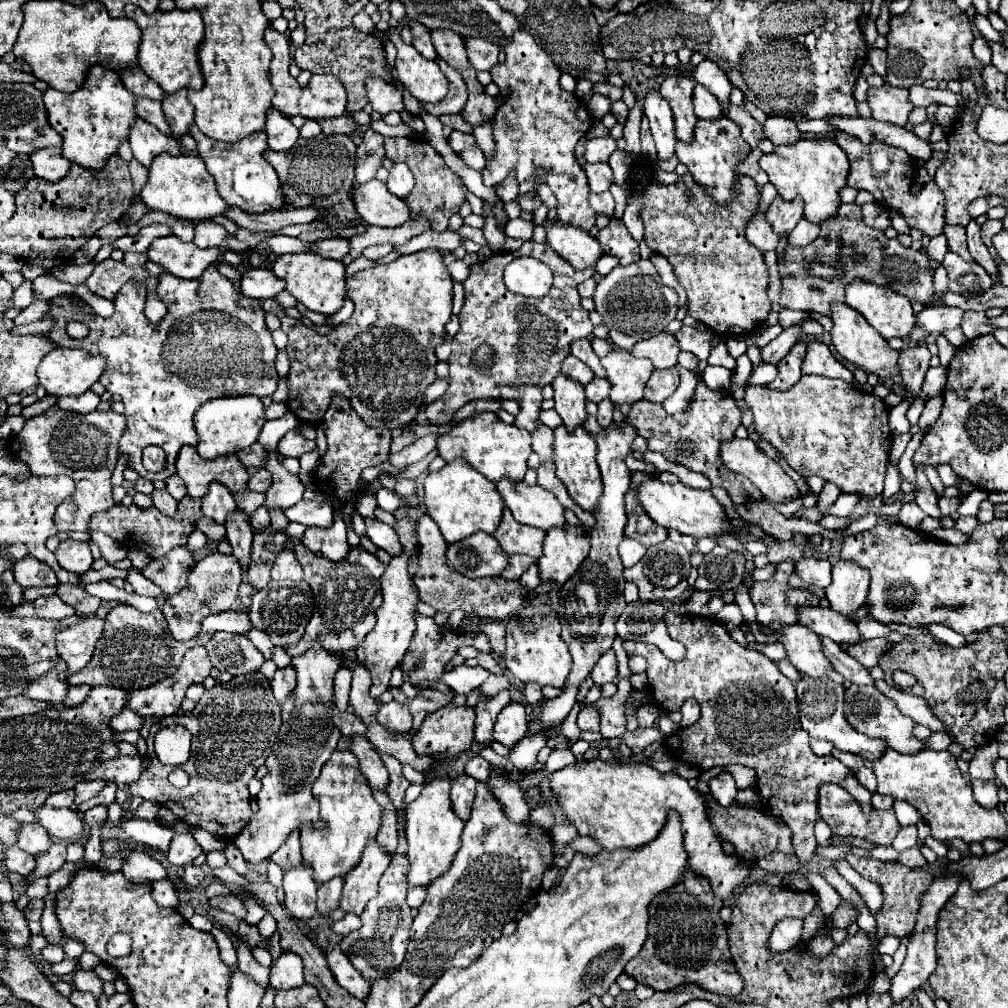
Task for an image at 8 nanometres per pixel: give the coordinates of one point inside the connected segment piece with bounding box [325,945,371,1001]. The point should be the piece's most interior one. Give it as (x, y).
(347, 976)

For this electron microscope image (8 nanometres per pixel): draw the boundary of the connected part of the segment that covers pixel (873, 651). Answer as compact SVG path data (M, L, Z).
M869 639L869 641L857 641L855 645L847 647L847 653L857 659L859 663L863 663L865 667L875 667L879 661L879 655L885 653L885 649L889 647L889 641L883 639Z

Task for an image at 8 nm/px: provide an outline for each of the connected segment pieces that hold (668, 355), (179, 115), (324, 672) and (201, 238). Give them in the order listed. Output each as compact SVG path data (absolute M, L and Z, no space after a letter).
M659 333L647 341L639 341L639 345L635 345L635 349L631 349L631 355L651 359L655 369L669 369L669 367L675 367L675 363L677 363L679 345L673 335Z
M177 93L175 97L167 97L167 101L163 101L163 113L171 127L171 135L175 139L187 135L189 125L193 123L193 105L189 103L187 93Z
M319 641L303 655L293 657L293 667L297 671L297 699L295 707L305 701L323 701L331 705L333 701L333 675L341 667L335 657L331 657Z
M199 221L199 223L195 225L195 239L193 239L193 243L195 243L199 249L219 247L219 245L225 241L227 235L229 235L229 233L227 233L225 227L221 227L221 225L215 225L215 223L211 223L211 221Z

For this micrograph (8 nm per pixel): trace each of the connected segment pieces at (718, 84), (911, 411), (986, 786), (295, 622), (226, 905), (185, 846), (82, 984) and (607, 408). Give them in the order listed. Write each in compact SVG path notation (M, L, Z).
M703 59L703 61L695 67L693 77L695 77L697 83L701 83L707 91L711 91L711 93L719 99L721 109L723 109L723 113L725 113L727 107L729 107L729 93L731 93L731 89L733 89L727 73L725 73L715 61Z
M917 398L915 402L910 406L906 413L906 417L911 425L916 425L920 415L923 412L926 401L921 398Z
M973 779L971 781L973 785L973 793L975 793L975 801L981 805L981 807L997 807L999 805L999 797L997 797L997 783L993 779L989 781L983 781L983 779Z
M269 583L267 589L261 589L259 593L253 595L253 605L249 607L249 617L251 617L251 623L257 629L261 629L263 633L267 633L267 637L275 645L295 645L301 641L301 637L305 633L313 607L315 607L315 599L313 599L311 589L301 589L297 585L275 587L273 583Z
M223 893L223 895L217 895L217 897L211 897L211 899L209 899L209 905L211 905L213 909L227 911L227 913L239 917L239 919L245 919L245 907L243 907L243 903L241 903L237 897L229 895L229 893Z
M179 833L171 841L171 849L169 849L167 859L171 861L171 865L183 867L183 865L193 863L201 853L203 853L203 849L191 833Z
M89 971L89 977L85 977L87 973L75 973L73 975L73 983L77 989L81 991L91 991L93 995L101 995L101 989L103 989L103 981L95 975L95 971Z
M603 399L599 403L599 411L597 411L597 421L601 427L609 427L613 421L613 403L609 399Z

